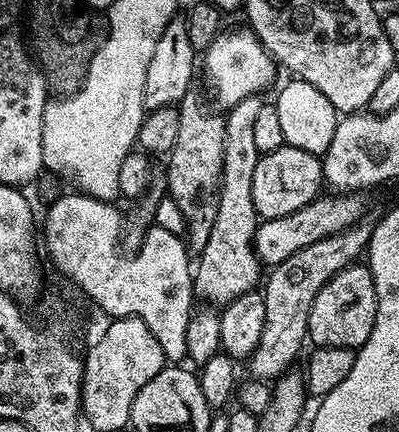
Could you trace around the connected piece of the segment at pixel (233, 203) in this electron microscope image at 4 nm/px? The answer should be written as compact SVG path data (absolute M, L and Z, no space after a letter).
M259 97L247 98L242 100L236 106L231 107L227 111L224 123L226 124L226 148L224 149L224 174L220 177L220 199L218 200L218 217L214 219L214 228L210 231L210 240L206 244L206 248L198 256L198 262L200 262L200 267L197 265L194 270L194 290L197 295L200 294L204 297L203 301L208 304L215 304L217 307L223 308L228 305L229 302L234 301L238 296L243 294L253 293L261 285L262 282L262 263L255 252L253 242L255 240L256 228L258 225L258 215L256 209L254 208L254 168L258 164L260 159L260 153L258 148L254 145L254 119L258 116L258 108L262 104Z

